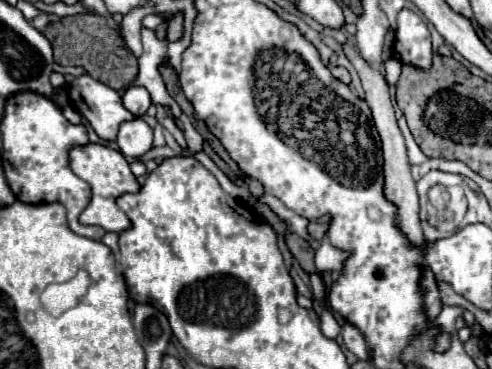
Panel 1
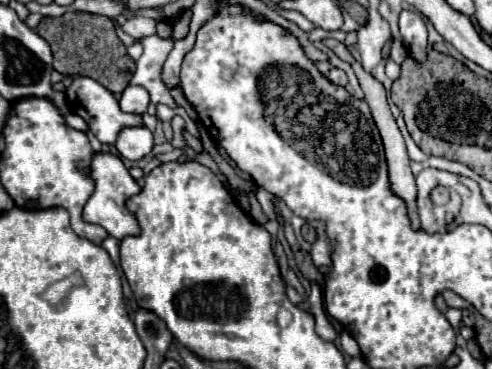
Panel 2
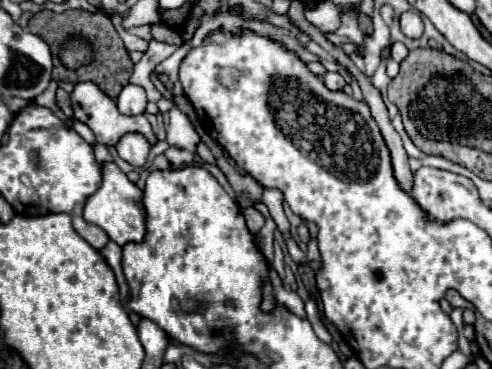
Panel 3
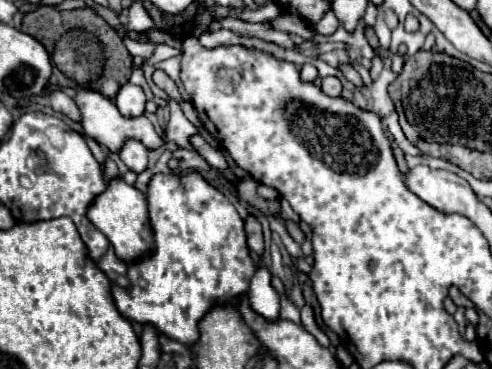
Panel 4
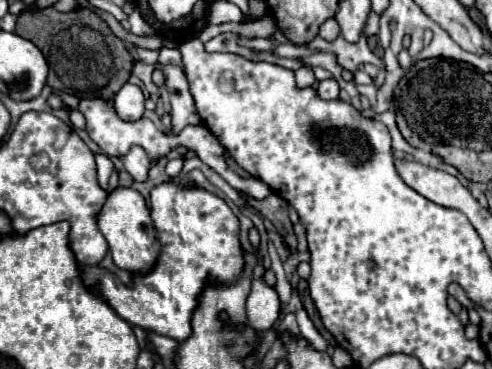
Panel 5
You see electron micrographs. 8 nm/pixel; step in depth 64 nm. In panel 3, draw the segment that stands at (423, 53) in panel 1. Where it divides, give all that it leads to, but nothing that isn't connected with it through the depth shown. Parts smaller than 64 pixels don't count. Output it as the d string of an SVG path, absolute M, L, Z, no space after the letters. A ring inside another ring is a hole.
M410 10L410 12L404 12L400 16L400 28L402 32L408 36L408 38L418 38L422 36L422 30L424 30L424 24L420 20L420 14Z

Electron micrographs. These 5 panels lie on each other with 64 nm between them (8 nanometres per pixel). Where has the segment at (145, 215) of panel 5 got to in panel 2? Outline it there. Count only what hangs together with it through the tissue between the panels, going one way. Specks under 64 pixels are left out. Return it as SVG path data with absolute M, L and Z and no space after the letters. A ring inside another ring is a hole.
M94 154L92 164L90 164L90 174L92 174L94 182L96 182L96 190L88 198L82 218L86 222L90 222L90 224L102 226L116 240L122 240L124 236L138 236L140 226L138 226L138 220L134 218L134 214L130 210L126 210L126 200L130 196L138 194L140 186L130 176L130 172L122 164L122 160L118 156L112 156L112 154Z

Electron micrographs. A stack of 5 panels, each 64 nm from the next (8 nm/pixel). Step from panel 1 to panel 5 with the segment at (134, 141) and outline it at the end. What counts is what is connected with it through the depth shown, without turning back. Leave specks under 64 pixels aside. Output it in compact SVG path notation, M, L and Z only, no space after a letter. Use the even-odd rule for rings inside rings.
M132 146L130 152L126 156L122 156L124 168L126 172L136 180L136 182L144 182L148 178L148 170L150 170L150 158L148 154L140 148L140 146Z

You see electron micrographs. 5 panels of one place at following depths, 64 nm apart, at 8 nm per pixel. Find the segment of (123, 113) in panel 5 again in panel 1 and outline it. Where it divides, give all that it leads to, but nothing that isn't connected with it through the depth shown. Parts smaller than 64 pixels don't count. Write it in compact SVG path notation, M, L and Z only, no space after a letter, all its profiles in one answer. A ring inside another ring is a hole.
M130 86L126 92L124 92L124 96L122 96L122 104L124 104L124 108L128 110L128 112L132 112L134 116L144 116L146 114L146 110L150 108L150 94L148 94L148 90L146 88L142 88L142 86Z

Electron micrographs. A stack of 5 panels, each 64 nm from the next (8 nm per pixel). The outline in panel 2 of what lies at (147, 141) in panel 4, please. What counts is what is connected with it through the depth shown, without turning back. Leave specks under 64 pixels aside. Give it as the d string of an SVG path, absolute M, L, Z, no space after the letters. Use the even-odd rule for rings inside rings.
M86 76L74 78L72 86L66 90L66 102L68 102L68 106L70 106L70 112L72 112L72 114L78 114L80 118L84 118L86 124L90 126L92 134L94 134L102 144L114 144L122 128L144 126L140 116L122 112L120 106L118 106L116 96L114 96L112 92L108 92L108 90L106 90L102 84L98 84L96 80L86 78Z

